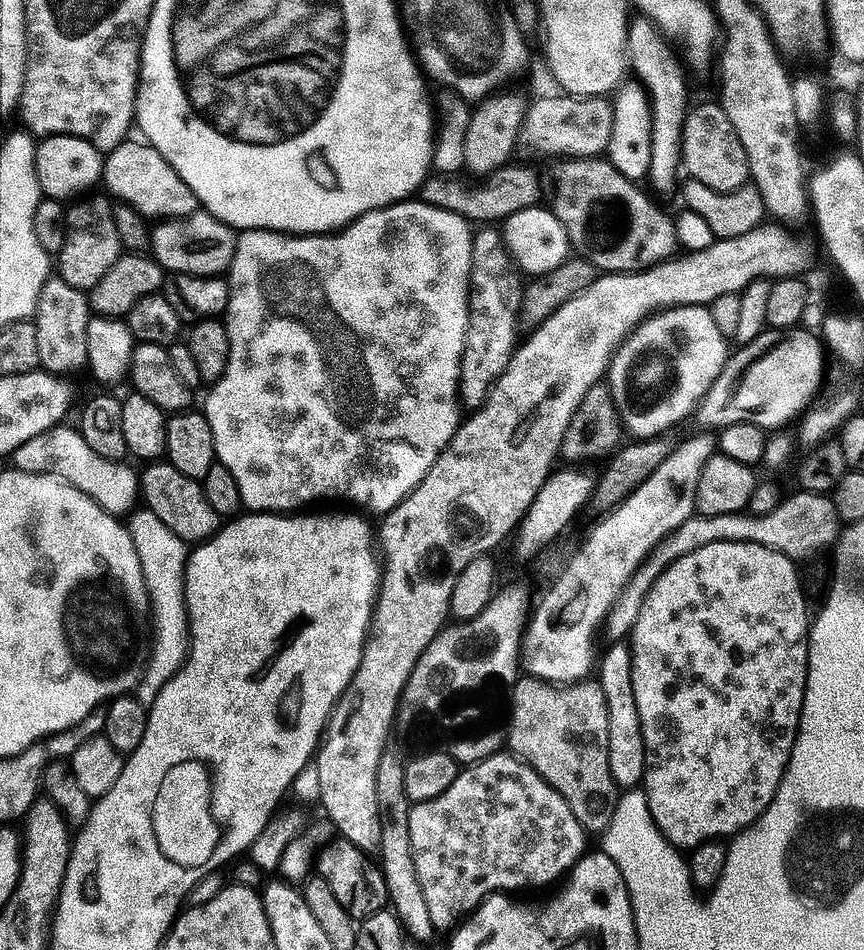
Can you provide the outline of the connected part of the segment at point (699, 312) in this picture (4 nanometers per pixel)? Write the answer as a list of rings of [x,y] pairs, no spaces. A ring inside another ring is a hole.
[[[686,306],[669,308],[648,317],[619,348],[608,368],[606,383],[620,412],[625,429],[632,432],[637,441],[652,440],[663,432],[679,429],[684,419],[691,417],[700,407],[704,396],[714,386],[718,374],[728,365],[729,341],[714,326],[714,318],[707,307]]]

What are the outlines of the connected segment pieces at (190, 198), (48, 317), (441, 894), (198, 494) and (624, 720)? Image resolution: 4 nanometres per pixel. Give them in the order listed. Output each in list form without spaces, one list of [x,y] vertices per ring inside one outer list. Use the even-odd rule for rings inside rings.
[[[137,140],[124,141],[105,159],[103,185],[107,193],[125,203],[148,220],[165,220],[186,217],[199,211],[197,196],[184,179],[150,144]]]
[[[49,278],[36,307],[34,323],[38,330],[40,368],[54,376],[71,377],[71,372],[88,368],[87,335],[94,317],[89,297],[74,290],[65,280]]]
[[[511,754],[491,756],[481,764],[465,767],[454,782],[454,786],[446,790],[446,794],[433,800],[422,801],[421,804],[413,807],[410,814],[410,842],[414,846],[418,882],[422,886],[422,894],[426,894],[426,907],[430,910],[430,918],[434,918],[434,926],[440,934],[451,933],[461,921],[477,912],[484,905],[484,901],[490,899],[491,896],[520,894],[516,892],[524,892],[527,888],[544,888],[547,884],[554,883],[555,880],[563,881],[571,873],[572,867],[589,851],[588,840],[590,840],[590,834],[582,826],[582,822],[578,822],[578,818],[574,816],[574,810],[570,810],[568,800],[562,798],[558,790],[551,788],[530,765],[523,764]]]
[[[152,462],[147,465],[145,472],[139,473],[140,494],[145,509],[152,511],[178,538],[188,546],[199,546],[211,540],[222,527],[222,518],[206,502],[204,485],[199,480],[181,474],[167,462]]]
[[[624,642],[613,643],[611,647],[598,664],[598,683],[606,694],[606,706],[610,710],[610,770],[620,789],[636,790],[643,785],[648,755],[642,734],[642,714],[638,714],[638,698],[634,694],[632,649]]]

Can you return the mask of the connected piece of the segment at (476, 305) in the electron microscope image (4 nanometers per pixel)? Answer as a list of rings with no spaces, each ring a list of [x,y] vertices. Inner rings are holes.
[[[486,226],[479,229],[473,237],[471,290],[469,292],[469,311],[466,350],[463,354],[463,374],[460,380],[460,396],[463,405],[470,410],[483,407],[493,386],[509,366],[520,340],[519,313],[524,300],[524,281],[514,260],[504,245],[499,229]]]

